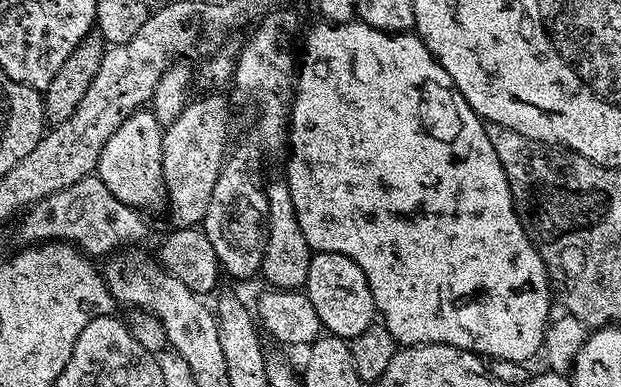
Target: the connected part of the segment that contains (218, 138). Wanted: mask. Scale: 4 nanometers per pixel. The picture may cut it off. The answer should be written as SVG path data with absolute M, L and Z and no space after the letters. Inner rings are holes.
M216 95L193 98L176 120L164 128L162 173L166 212L172 218L173 228L203 224L206 205L210 205L210 193L214 193L214 181L218 181L218 173L224 168L229 150L228 103Z

